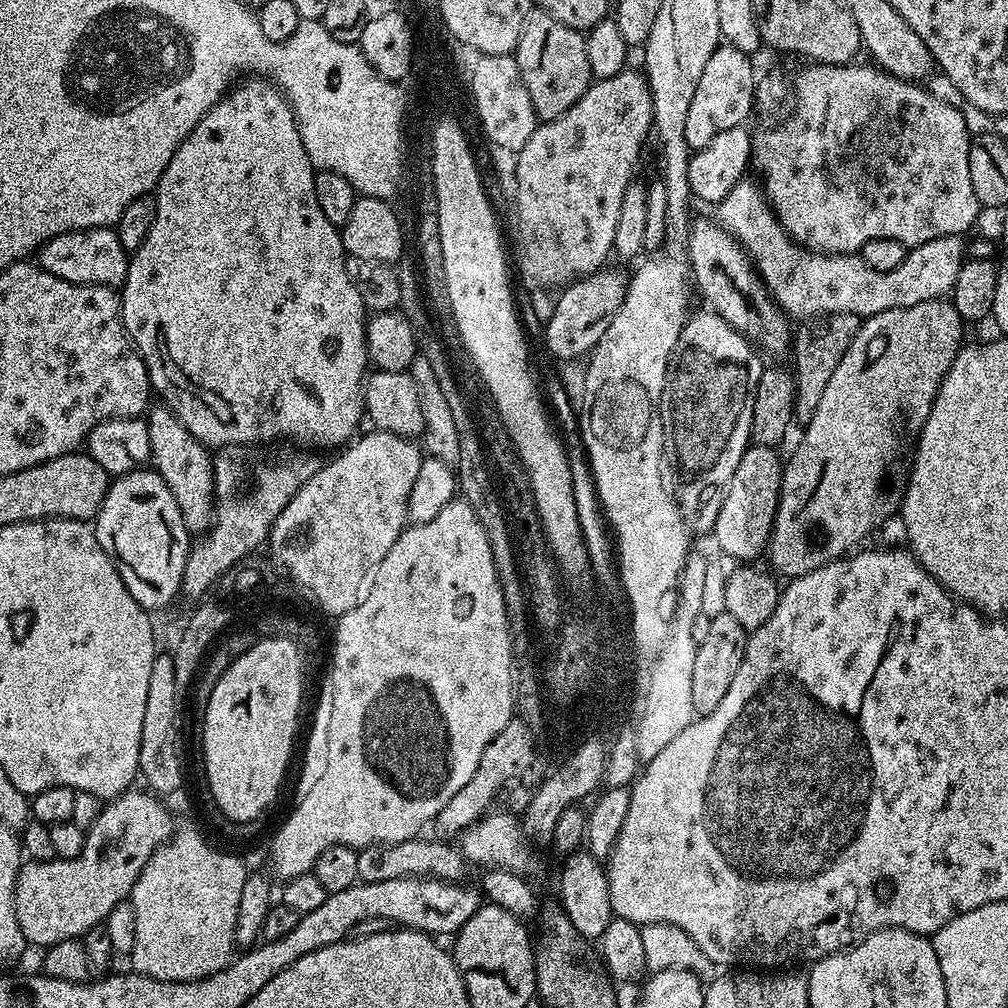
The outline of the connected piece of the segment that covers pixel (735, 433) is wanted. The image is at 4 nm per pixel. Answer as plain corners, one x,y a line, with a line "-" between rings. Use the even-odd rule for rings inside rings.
703,310
689,315
684,322
682,334
672,355
668,357
668,377
664,383
664,393
660,403
660,417
664,423
664,434
670,445
670,452
676,455
676,464
680,467
680,481
674,484
674,499
684,515
684,523
693,533
711,533
716,525
718,510
742,454
750,447
752,438
752,418
754,416
754,394
758,378
764,373
765,361
760,361
761,353
751,340
747,340
730,322
726,322
717,312

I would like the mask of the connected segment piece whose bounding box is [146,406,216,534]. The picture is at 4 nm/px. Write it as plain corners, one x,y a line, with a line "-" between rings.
149,407
146,412
152,450
151,467
159,472
166,486
170,486
170,494
174,494
174,502
178,502
178,510
182,510
184,525
189,533
203,533
212,523
214,511
216,487
212,473
213,457
209,449
198,438
194,438
186,426
182,426
180,419
168,407
159,407

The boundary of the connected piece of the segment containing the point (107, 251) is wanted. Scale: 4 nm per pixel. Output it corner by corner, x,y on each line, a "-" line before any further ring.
115,227
83,228
43,241
38,252
38,263
50,274
75,284
97,284
117,290
123,289
128,273
130,254
118,242

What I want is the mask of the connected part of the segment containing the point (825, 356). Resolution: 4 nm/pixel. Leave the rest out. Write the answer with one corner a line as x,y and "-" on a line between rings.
831,312
828,316
822,316
805,323
800,333
794,336
794,352
796,348
796,368
794,367
794,379
796,381
796,403
794,405
794,420
797,425
806,426
810,418
814,418
814,410
818,410
818,402
822,398
826,385
830,383
830,378
834,374
834,366
842,362
842,354
854,342
856,332
862,323
861,317
849,312

